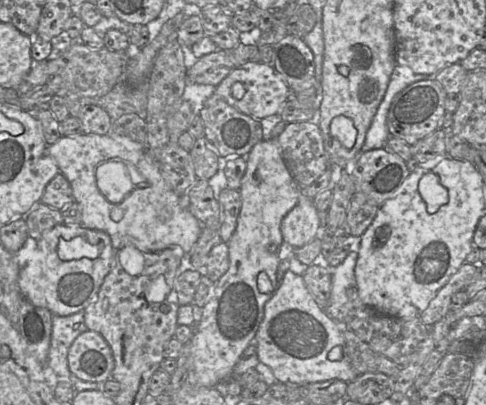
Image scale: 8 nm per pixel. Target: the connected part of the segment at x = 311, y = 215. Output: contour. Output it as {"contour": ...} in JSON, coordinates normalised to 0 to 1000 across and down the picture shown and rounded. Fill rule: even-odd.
{"contour":[[[617,479],[611,506],[584,536],[578,575],[584,600],[626,610],[652,588],[658,538],[642,489]]]}

